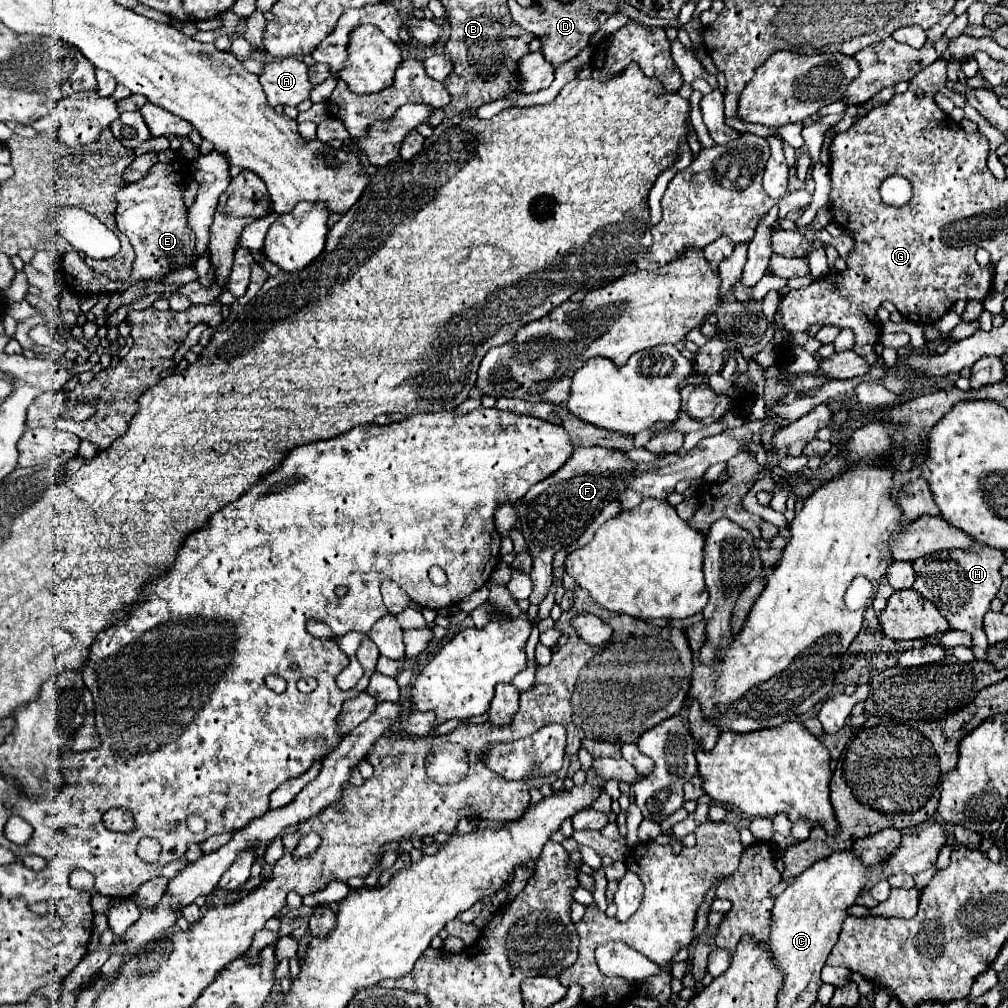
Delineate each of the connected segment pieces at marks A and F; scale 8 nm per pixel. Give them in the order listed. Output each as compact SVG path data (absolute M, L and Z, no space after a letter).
M286 57L264 65L260 83L272 107L276 105L300 105L310 97L310 69L302 59Z
M594 445L594 447L576 447L574 455L570 457L570 463L566 463L566 467L556 471L550 479L542 481L542 483L536 483L524 495L520 507L516 505L516 509L518 509L518 519L522 519L522 535L524 535L526 543L528 543L528 551L530 551L530 555L534 559L534 567L532 567L532 573L530 573L530 579L534 583L532 593L530 593L530 603L540 605L540 601L550 591L554 553L558 549L562 549L564 545L574 543L608 503L620 499L620 495L626 491L628 483L634 481L638 473L640 473L638 465L632 459L628 459L624 451L606 449L606 447L598 447L598 445Z

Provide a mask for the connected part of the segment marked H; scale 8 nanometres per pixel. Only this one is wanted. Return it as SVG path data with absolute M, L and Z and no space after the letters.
M978 543L974 551L940 551L938 555L928 555L914 561L914 589L938 607L942 617L950 621L950 629L962 629L968 631L974 641L986 641L982 617L990 609L990 603L1002 585L1000 567L1004 563L1006 555L1000 549L982 543Z

